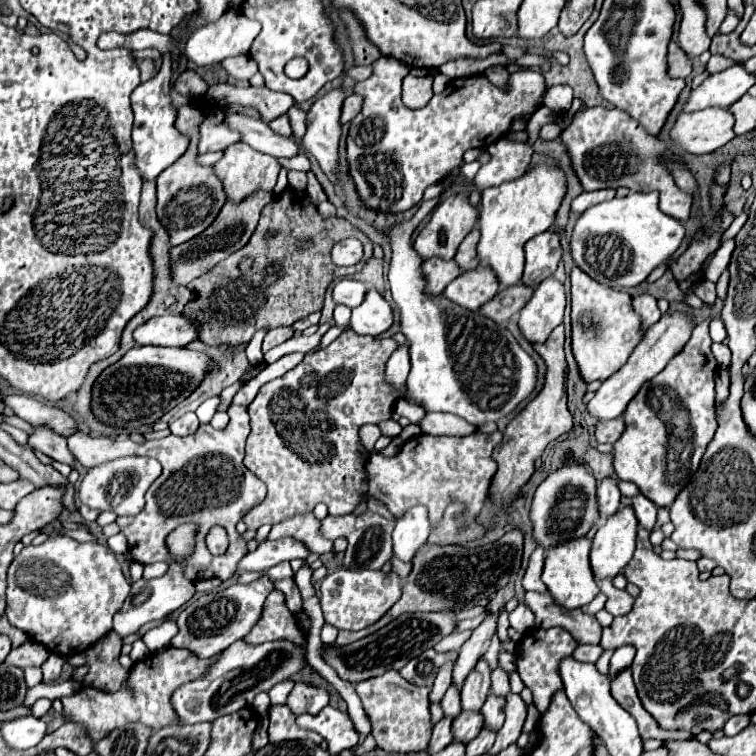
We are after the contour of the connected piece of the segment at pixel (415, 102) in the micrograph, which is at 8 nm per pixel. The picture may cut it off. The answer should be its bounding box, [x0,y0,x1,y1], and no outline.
[402,75,432,109]

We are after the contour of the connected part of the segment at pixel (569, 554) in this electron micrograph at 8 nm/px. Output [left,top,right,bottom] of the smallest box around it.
[542,537,600,609]

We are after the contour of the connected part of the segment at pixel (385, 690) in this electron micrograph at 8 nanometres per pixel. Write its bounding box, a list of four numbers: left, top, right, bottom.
[356,671,432,753]

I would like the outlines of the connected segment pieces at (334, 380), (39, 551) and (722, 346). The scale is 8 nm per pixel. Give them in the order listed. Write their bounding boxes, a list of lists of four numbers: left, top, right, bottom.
[[244,329,406,529],[6,535,130,657],[712,343,730,369]]

